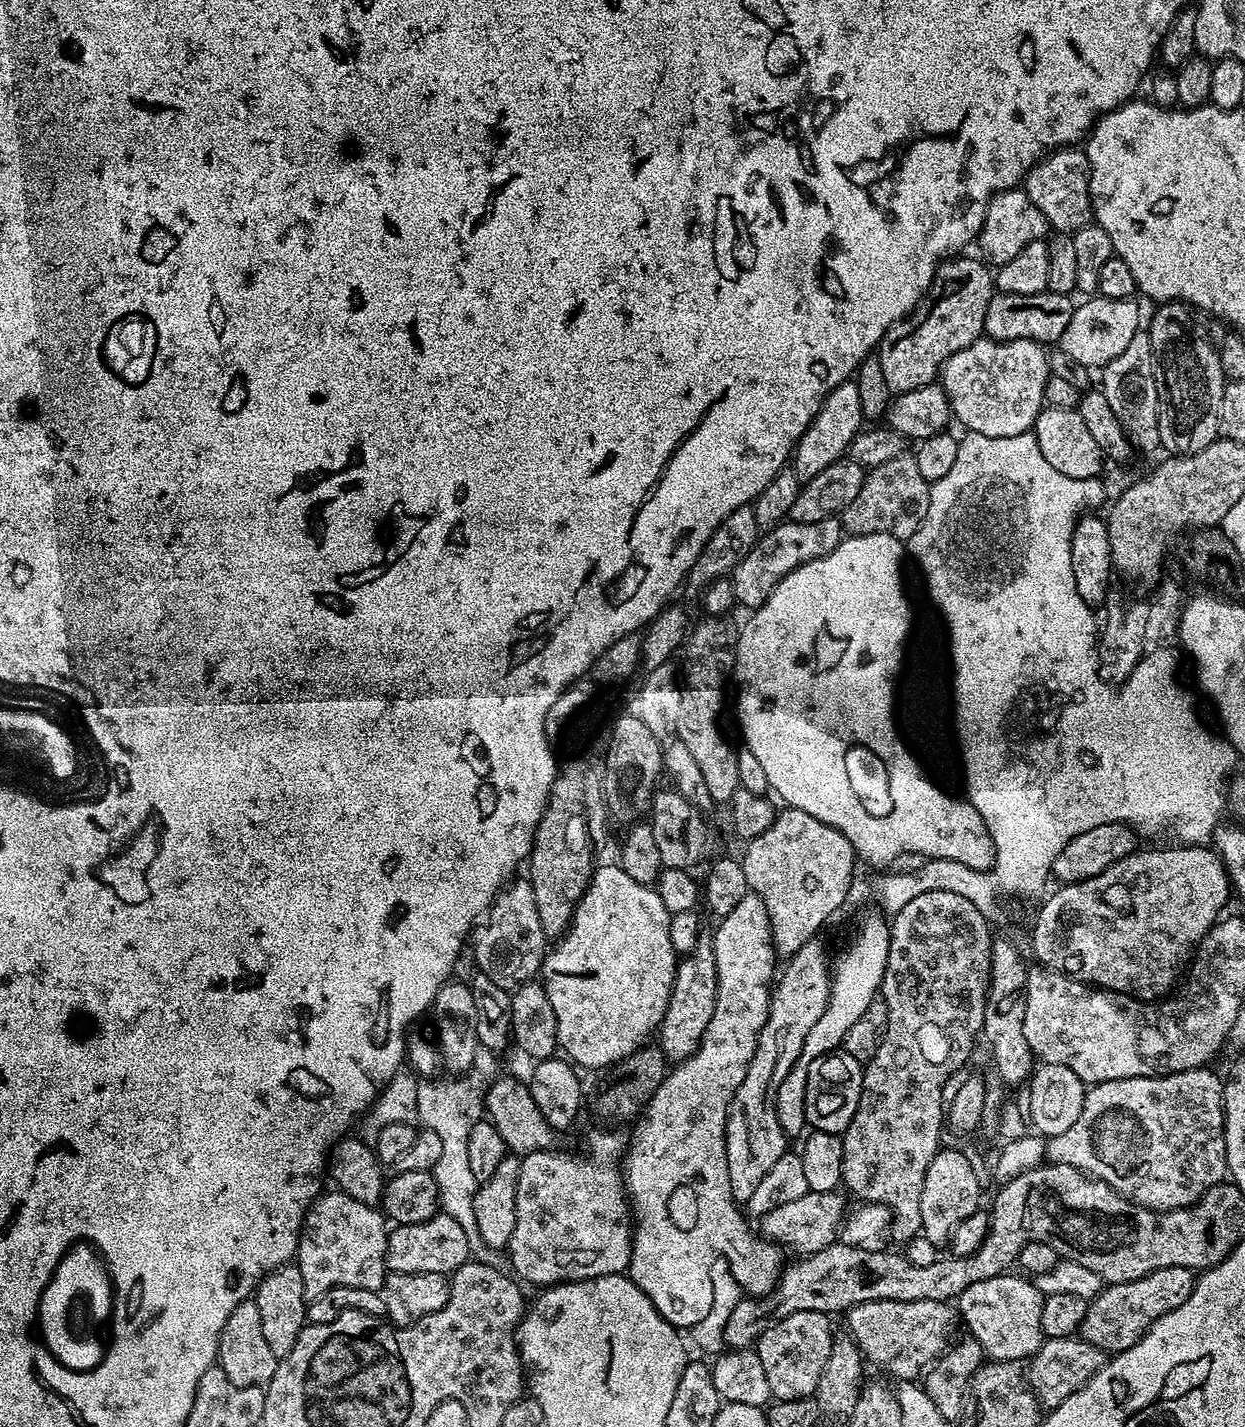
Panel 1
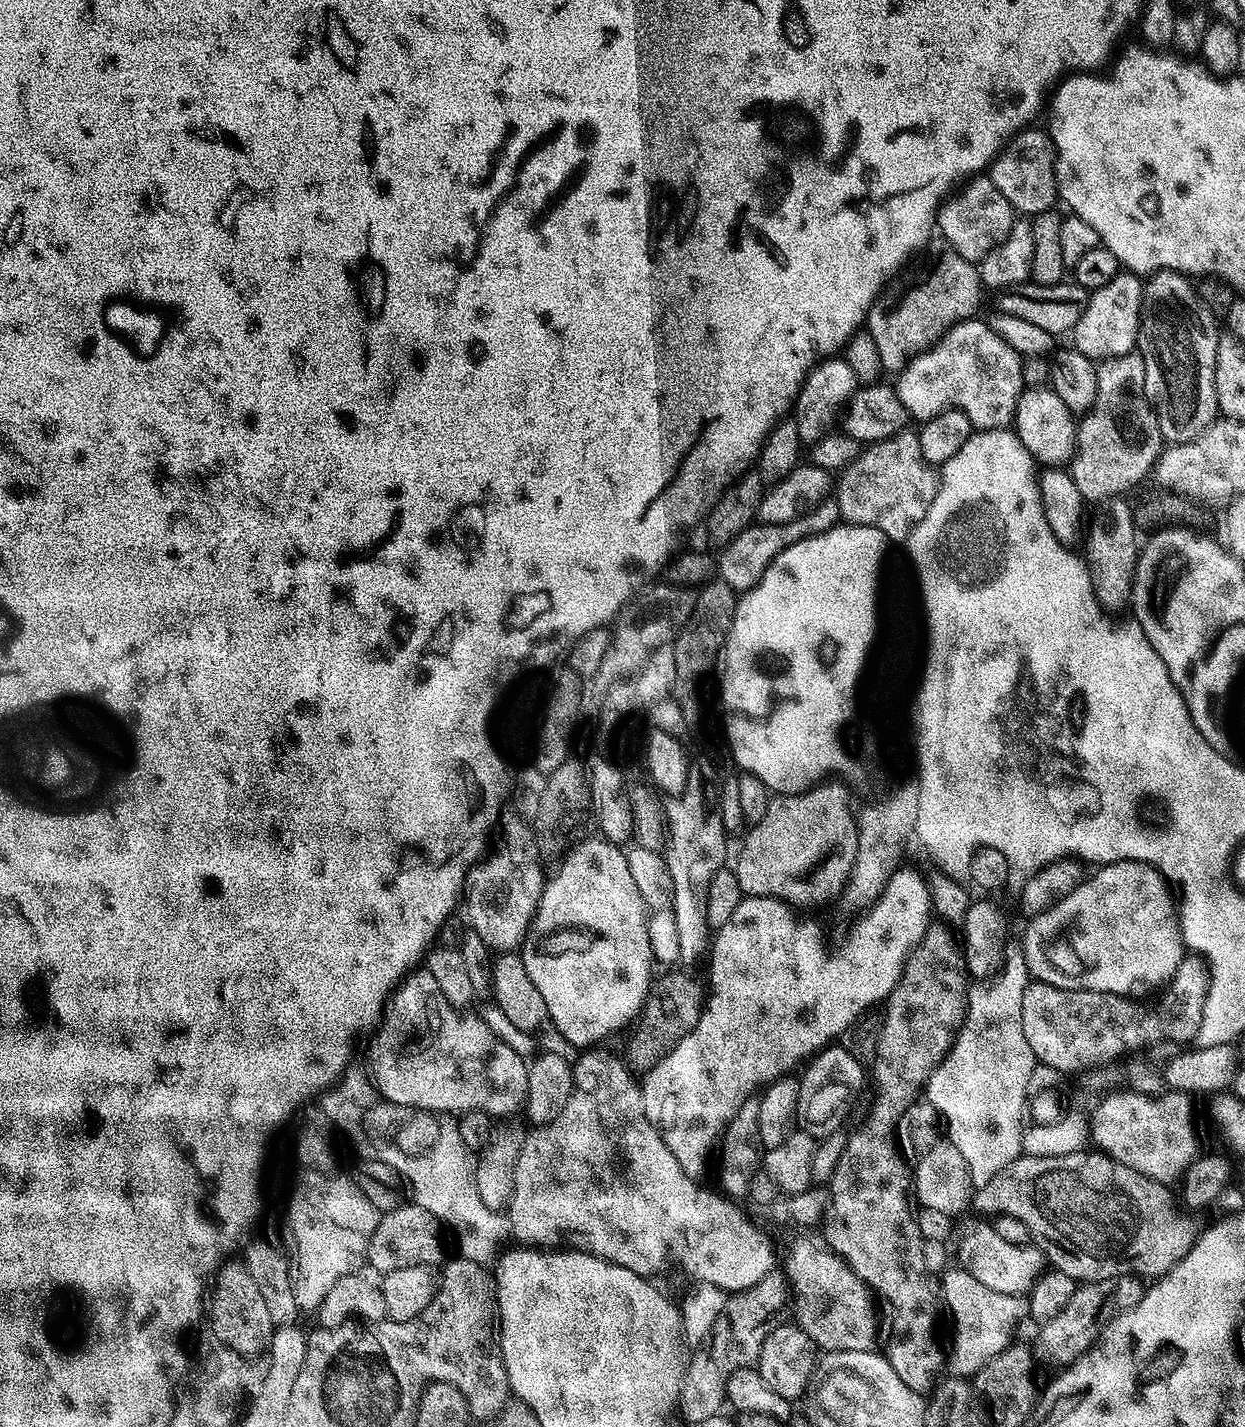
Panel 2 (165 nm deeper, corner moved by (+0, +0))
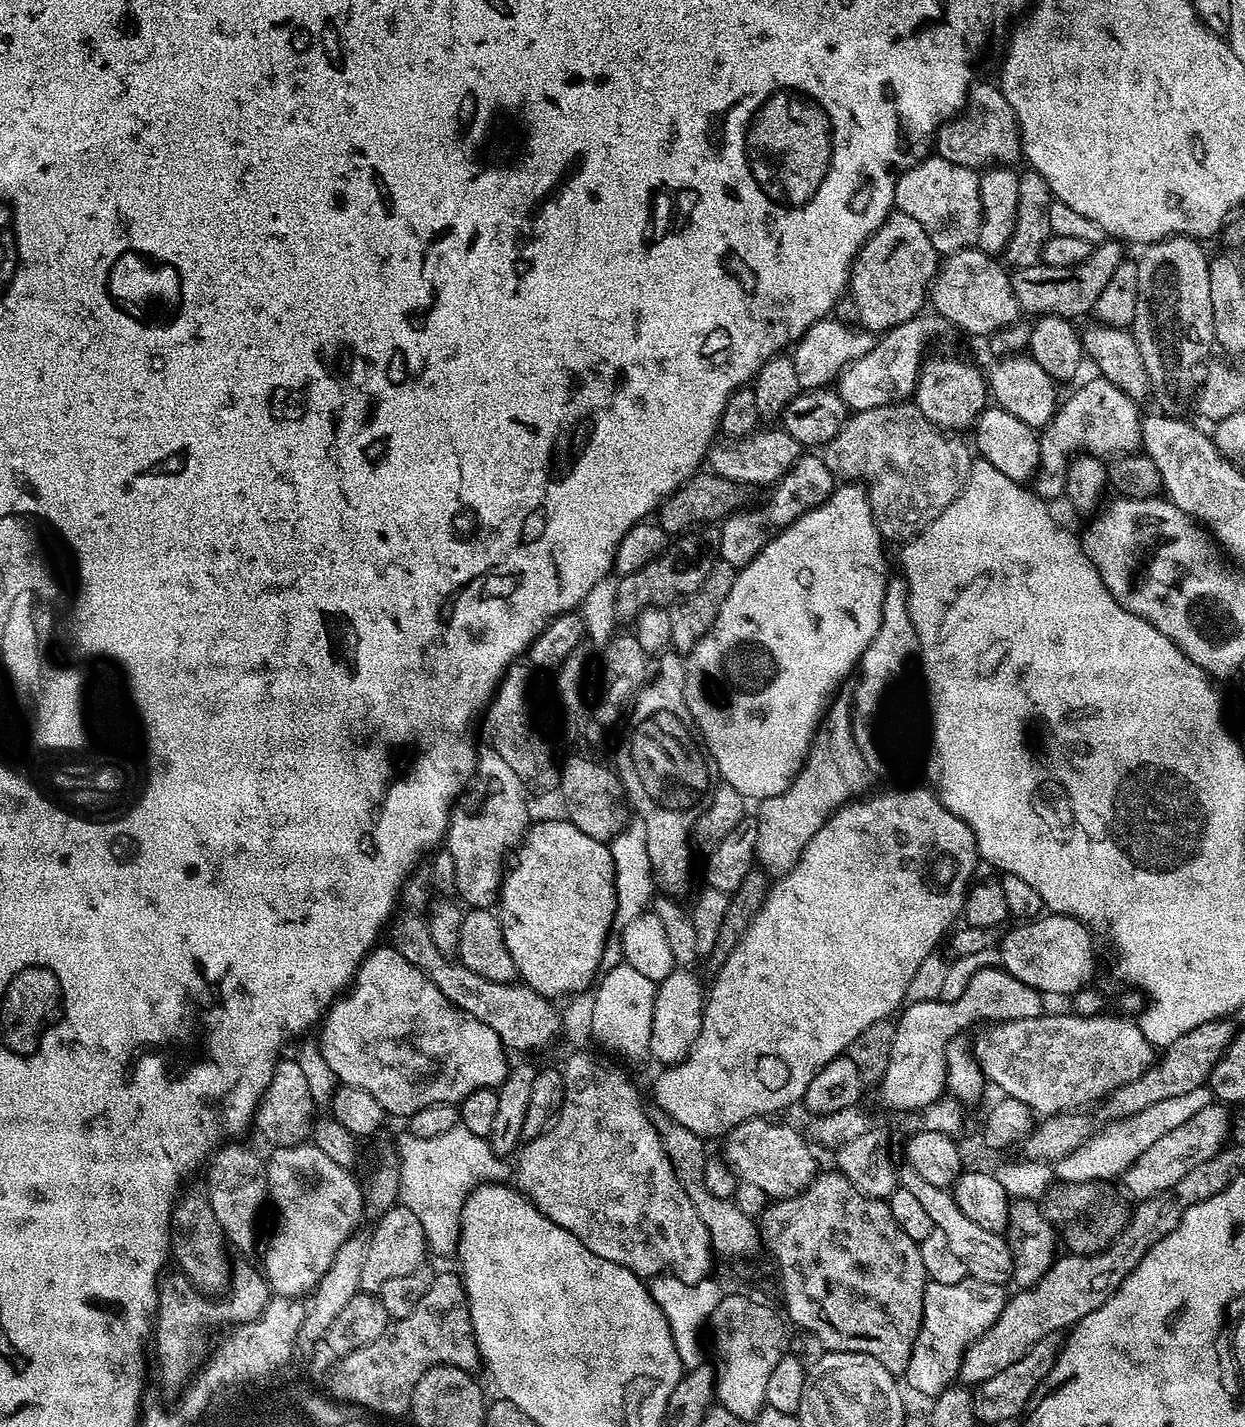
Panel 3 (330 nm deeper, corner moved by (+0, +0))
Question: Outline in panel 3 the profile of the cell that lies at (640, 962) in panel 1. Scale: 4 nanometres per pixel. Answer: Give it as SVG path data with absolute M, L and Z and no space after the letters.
M561 818L561 820L540 820L531 825L528 831L524 834L524 839L519 845L518 853L520 852L520 857L517 858L516 864L517 868L507 873L504 877L504 883L501 887L500 894L498 897L498 915L500 918L500 925L502 926L502 934L506 938L506 950L510 950L510 958L514 958L514 966L516 967L517 973L522 977L523 983L527 984L528 987L533 988L538 994L547 996L549 998L557 998L556 996L565 996L565 998L571 997L575 993L583 992L589 987L591 980L597 979L598 973L600 972L600 959L602 958L604 944L607 942L608 933L612 931L612 919L615 916L615 904L616 904L616 894L615 894L615 866L612 861L612 849L609 847L605 841L595 840L590 838L590 834L582 834L582 830L578 830L578 826L574 826L572 821L567 818Z

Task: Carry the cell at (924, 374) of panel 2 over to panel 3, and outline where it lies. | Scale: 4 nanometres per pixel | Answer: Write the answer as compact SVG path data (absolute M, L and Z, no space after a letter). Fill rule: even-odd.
M921 314L902 322L877 339L874 350L849 364L838 377L838 391L844 405L853 413L904 402L915 393L920 378L920 365L925 355L924 347L946 328L944 319L935 314ZM921 355L921 356L920 356ZM840 384L840 385L839 385Z

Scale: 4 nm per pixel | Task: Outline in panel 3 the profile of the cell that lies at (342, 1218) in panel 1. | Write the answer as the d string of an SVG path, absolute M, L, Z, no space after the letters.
M311 1142L302 1144L290 1144L287 1146L280 1146L272 1150L273 1154L269 1160L266 1160L266 1175L268 1178L268 1188L271 1203L274 1202L278 1216L276 1218L276 1226L266 1252L266 1266L264 1265L265 1275L268 1277L268 1282L273 1288L273 1291L282 1298L299 1299L309 1295L320 1283L322 1274L329 1269L330 1263L334 1260L334 1255L338 1252L338 1247L342 1246L342 1242L349 1239L353 1233L357 1231L356 1228L362 1221L364 1216L364 1190L359 1179L352 1177L353 1173L347 1168L338 1166L338 1162L334 1162L331 1158L326 1158L326 1154L322 1154L322 1150L318 1150L318 1146Z

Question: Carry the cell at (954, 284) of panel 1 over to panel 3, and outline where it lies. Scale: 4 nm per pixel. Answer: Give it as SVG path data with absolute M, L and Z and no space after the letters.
M894 210L885 224L864 241L852 264L850 295L856 299L860 324L873 334L883 334L921 315L930 285L940 271L941 253L926 238L926 230L910 214Z

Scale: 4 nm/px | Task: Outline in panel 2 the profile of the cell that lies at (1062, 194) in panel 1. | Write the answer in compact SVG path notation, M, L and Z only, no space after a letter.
M1029 126L1020 129L1008 139L1003 151L990 165L990 178L1002 198L1010 202L1010 206L1017 213L1031 218L1057 203L1056 191L1056 149L1052 147L1052 139L1048 137L1043 127Z

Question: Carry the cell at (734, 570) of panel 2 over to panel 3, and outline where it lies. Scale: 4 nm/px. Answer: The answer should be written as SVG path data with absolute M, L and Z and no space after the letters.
M801 454L792 469L781 480L776 481L769 491L773 492L769 494L768 501L761 508L748 506L741 511L733 512L722 521L719 525L719 559L730 562L730 566L734 566L737 570L745 568L767 546L779 529L790 527L794 521L802 518L810 510L822 506L822 502L826 502L837 487L838 481L826 466L823 455Z

